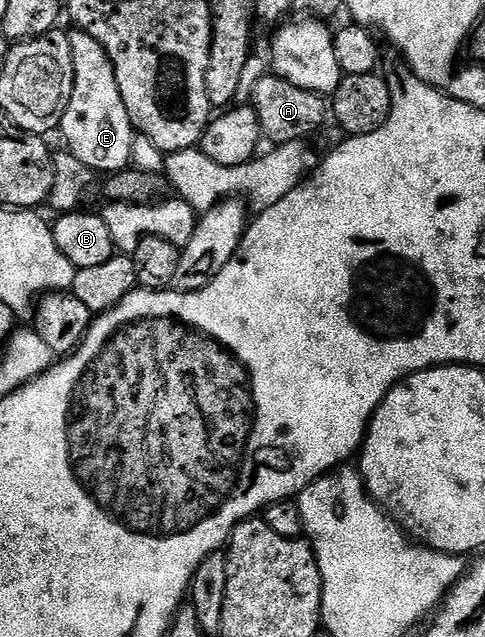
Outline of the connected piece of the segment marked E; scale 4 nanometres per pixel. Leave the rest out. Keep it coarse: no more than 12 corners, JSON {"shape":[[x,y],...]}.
{"shape":[[73,30],[59,134],[92,172],[122,171],[137,132],[114,65]]}

